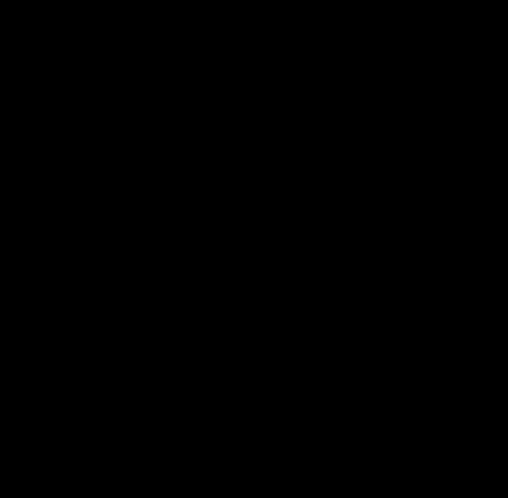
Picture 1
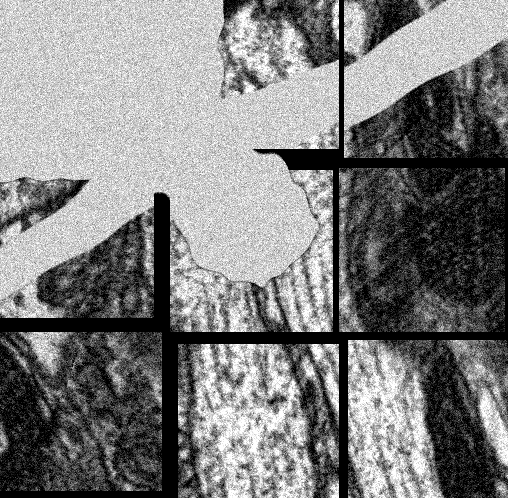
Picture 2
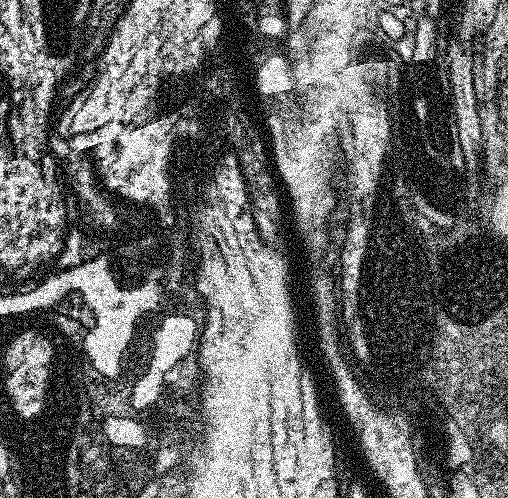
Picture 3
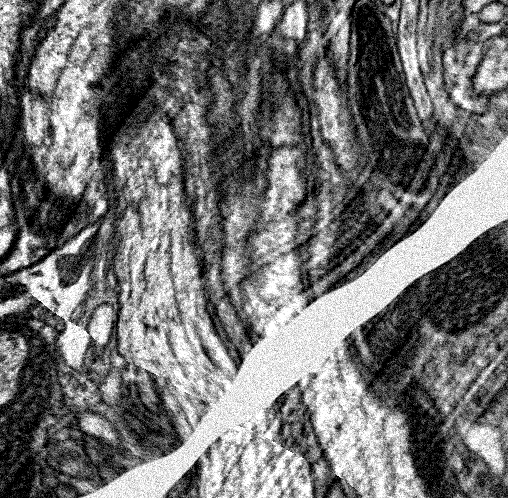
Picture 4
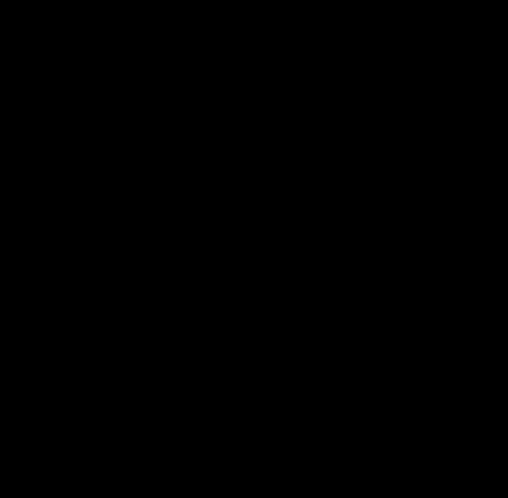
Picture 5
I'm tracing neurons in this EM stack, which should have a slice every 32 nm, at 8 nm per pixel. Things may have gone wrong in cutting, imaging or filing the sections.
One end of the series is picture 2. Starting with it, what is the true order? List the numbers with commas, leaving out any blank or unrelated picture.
2, 4, 3

